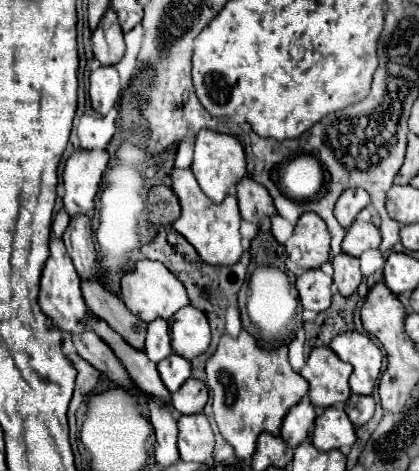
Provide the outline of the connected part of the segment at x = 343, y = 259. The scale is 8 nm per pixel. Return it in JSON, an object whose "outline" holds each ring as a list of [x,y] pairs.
{"outline":[[[340,253],[332,259],[332,267],[334,267],[334,285],[336,285],[338,293],[344,297],[352,295],[362,281],[362,271],[360,271],[358,259],[352,255]]]}

